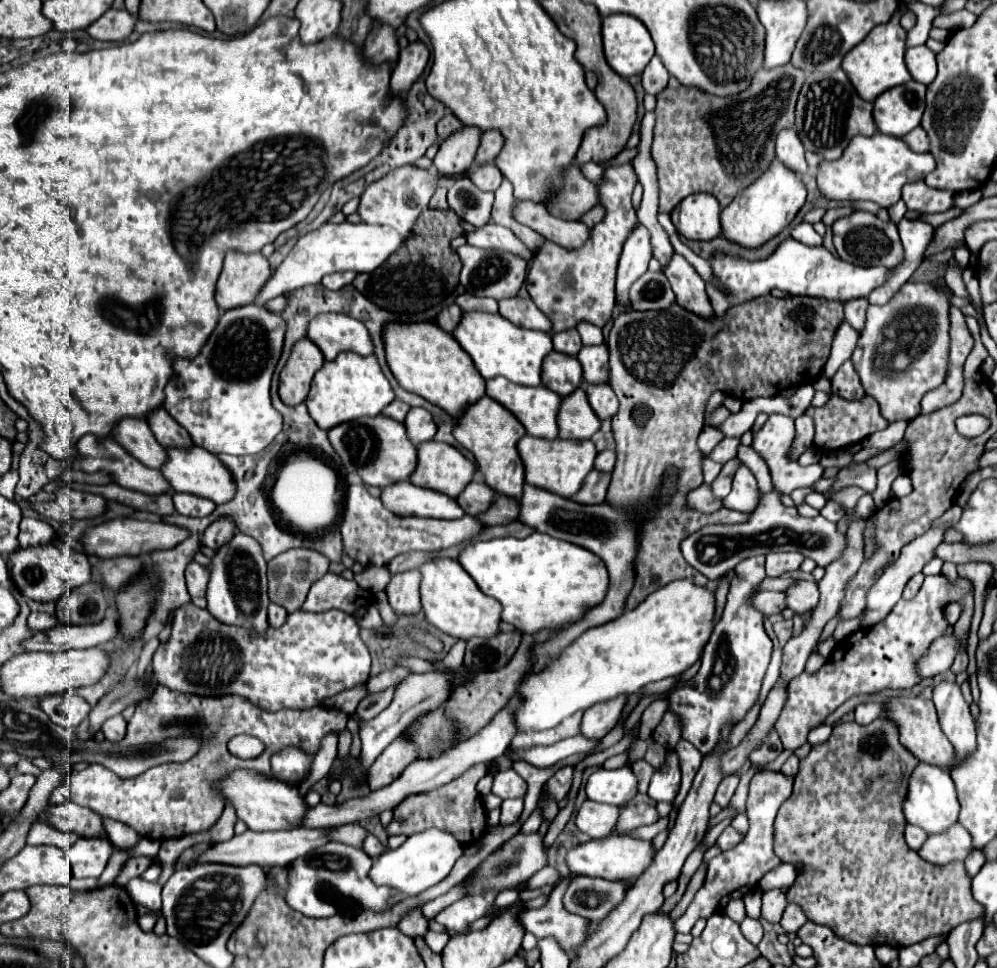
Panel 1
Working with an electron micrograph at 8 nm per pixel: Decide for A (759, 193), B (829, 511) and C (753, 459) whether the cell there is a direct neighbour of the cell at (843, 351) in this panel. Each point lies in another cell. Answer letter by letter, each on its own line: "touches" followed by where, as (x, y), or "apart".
A: apart
B: apart
C: apart

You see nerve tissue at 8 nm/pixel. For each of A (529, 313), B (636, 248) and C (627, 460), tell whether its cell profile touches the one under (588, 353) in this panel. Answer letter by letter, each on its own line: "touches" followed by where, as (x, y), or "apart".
A: apart
B: apart
C: touches (608, 361)

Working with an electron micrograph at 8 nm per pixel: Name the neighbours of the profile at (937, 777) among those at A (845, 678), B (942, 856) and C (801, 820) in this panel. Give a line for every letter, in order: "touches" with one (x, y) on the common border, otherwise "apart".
A: apart
B: touches (944, 830)
C: touches (907, 794)

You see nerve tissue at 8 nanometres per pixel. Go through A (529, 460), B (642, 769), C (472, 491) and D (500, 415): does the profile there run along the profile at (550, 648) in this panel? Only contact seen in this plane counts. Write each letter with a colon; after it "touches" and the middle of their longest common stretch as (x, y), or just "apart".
A: touches (548, 490)
B: apart
C: apart
D: touches (522, 492)

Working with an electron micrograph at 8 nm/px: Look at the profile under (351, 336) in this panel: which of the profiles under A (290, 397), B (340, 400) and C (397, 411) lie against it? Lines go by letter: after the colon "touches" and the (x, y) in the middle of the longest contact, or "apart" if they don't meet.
A: touches (317, 346)
B: touches (351, 352)
C: apart

